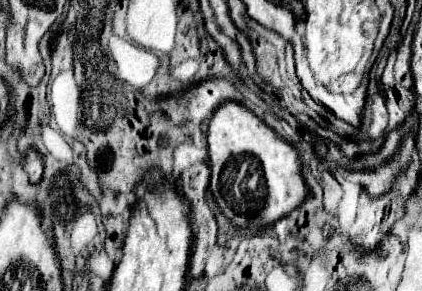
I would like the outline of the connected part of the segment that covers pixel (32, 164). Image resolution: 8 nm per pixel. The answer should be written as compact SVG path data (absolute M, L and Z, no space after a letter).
M33 156L33 158L27 158L25 160L25 170L29 174L29 180L31 184L37 184L43 176L43 158L41 156Z

